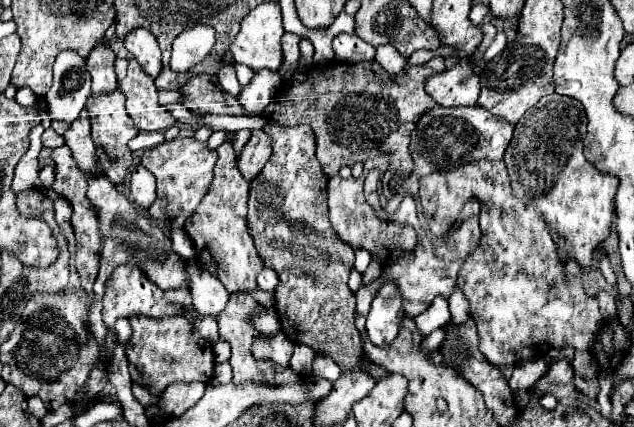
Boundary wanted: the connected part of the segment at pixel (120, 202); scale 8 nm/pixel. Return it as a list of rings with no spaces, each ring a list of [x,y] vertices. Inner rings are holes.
[[[105,175],[89,181],[87,197],[95,205],[97,223],[99,223],[101,239],[103,239],[103,251],[101,251],[101,261],[99,261],[99,277],[97,277],[95,287],[93,287],[97,299],[91,307],[91,329],[93,329],[95,335],[99,335],[97,339],[105,339],[107,327],[101,319],[101,297],[103,297],[103,291],[105,291],[105,279],[111,275],[111,271],[117,265],[135,263],[137,267],[141,267],[145,271],[149,281],[153,281],[157,287],[165,287],[165,289],[187,287],[189,289],[189,285],[185,285],[185,259],[177,257],[177,253],[173,253],[171,237],[165,235],[165,231],[161,227],[157,227],[157,223],[153,219],[141,215],[137,205],[133,201],[129,201]]]

